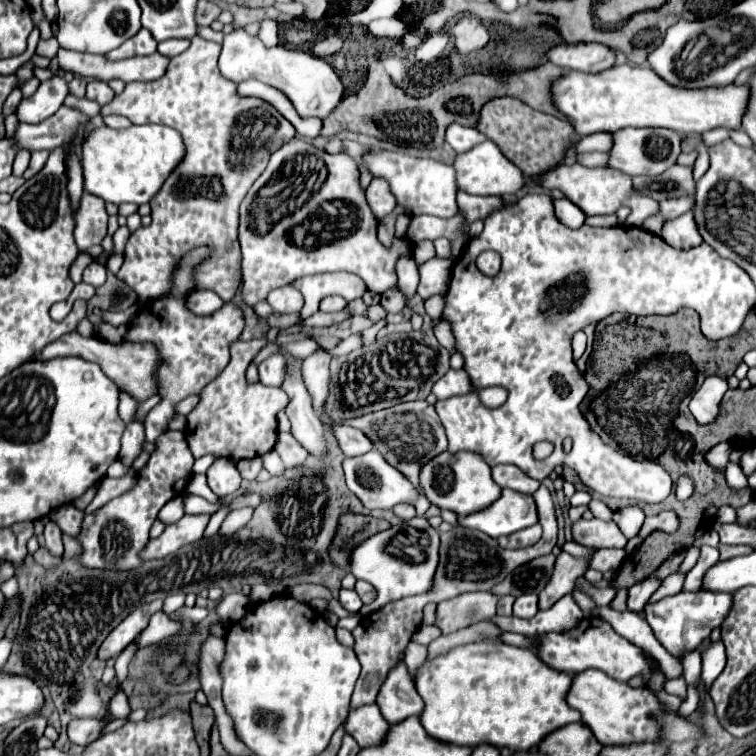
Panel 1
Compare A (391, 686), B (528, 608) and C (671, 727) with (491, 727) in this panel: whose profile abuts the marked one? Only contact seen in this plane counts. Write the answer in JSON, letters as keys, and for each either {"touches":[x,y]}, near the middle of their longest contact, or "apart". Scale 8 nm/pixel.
{"A":{"touches":[420,696]},"B":"apart","C":{"touches":[568,703]}}

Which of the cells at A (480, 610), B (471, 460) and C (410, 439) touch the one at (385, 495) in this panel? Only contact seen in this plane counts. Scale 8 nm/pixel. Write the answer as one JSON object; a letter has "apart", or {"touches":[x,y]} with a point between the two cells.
{"A":"apart","B":{"touches":[425,496]},"C":{"touches":[396,468]}}

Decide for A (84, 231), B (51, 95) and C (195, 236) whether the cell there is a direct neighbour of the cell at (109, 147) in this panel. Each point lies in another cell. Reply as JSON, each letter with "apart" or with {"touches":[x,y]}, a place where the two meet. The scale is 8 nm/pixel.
{"A":{"touches":[95,195]},"B":"apart","C":{"touches":[178,162]}}

